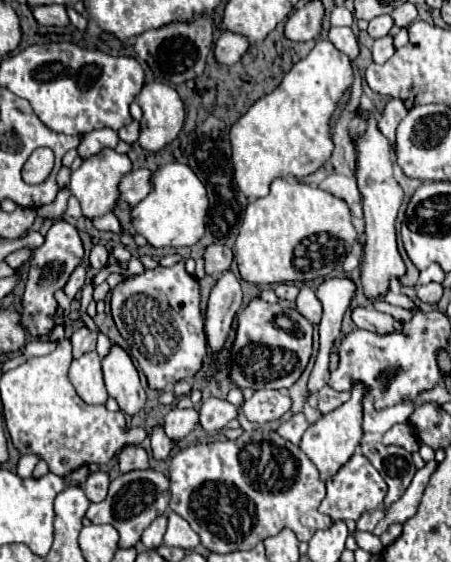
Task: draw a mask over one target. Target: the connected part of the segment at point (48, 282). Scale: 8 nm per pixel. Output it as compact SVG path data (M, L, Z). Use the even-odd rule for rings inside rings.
M58 220L46 234L46 242L32 252L30 260L28 260L28 274L26 274L26 288L24 288L24 296L20 300L20 324L28 330L28 334L32 338L40 338L40 336L48 336L54 328L54 316L58 310L58 302L54 298L56 290L64 288L64 284L68 282L72 270L82 262L84 258L84 248L78 236L76 226Z

